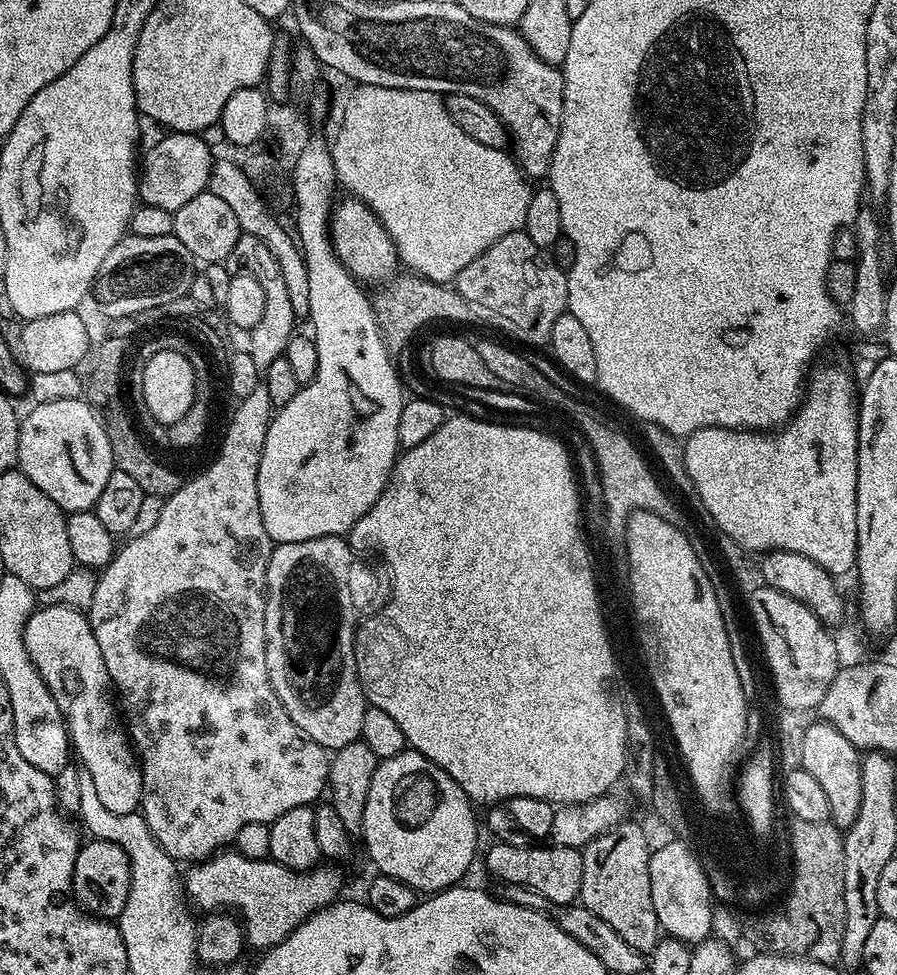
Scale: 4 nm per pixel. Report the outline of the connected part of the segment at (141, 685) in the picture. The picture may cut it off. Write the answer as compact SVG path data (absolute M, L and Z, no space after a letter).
M263 386L254 390L254 394L243 397L239 401L240 404L232 412L232 417L228 420L228 429L224 432L224 441L220 444L220 453L216 456L216 461L209 466L205 472L197 474L193 480L185 479L181 483L180 488L164 500L162 506L162 514L158 514L158 522L152 527L147 534L138 534L131 537L127 542L129 544L121 543L117 547L112 561L104 567L104 569L96 576L96 585L94 586L94 598L90 602L90 606L86 609L86 615L90 626L94 630L94 638L98 638L98 650L102 650L102 658L106 661L106 670L112 679L112 686L115 695L118 697L119 707L122 709L122 719L126 725L126 731L134 745L134 751L140 761L140 773L142 774L142 798L140 799L139 811L142 813L146 826L150 826L150 834L154 834L154 838L158 842L158 846L162 846L162 850L166 850L166 854L172 857L177 862L199 862L208 859L209 856L215 856L217 852L221 851L225 846L231 845L236 839L238 830L242 830L242 826L247 826L250 822L262 822L263 824L271 824L272 821L282 818L282 814L286 814L286 810L294 810L298 806L312 806L321 799L320 795L325 795L328 787L328 762L330 759L329 749L323 748L318 742L314 742L314 738L310 738L304 731L295 724L290 718L290 714L286 714L286 710L282 706L282 702L278 698L278 694L274 690L274 686L270 682L270 670L266 670L266 602L264 601L266 595L266 577L268 574L268 563L270 562L270 554L273 550L273 542L266 534L266 526L262 526L262 510L258 506L258 462L262 458L262 450L266 442L266 430L270 426L274 415L274 409L270 402L270 394L266 394Z

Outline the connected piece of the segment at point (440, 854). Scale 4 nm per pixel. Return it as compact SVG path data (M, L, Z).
M405 750L394 754L394 758L379 761L374 770L374 778L370 778L370 794L366 798L366 814L364 815L362 829L364 844L368 847L368 856L372 859L373 866L376 867L375 871L381 876L398 878L398 882L406 882L406 886L410 886L418 894L435 894L444 891L446 888L459 885L463 881L460 879L467 874L468 867L471 866L472 859L476 856L475 810L477 811L473 801L468 799L468 795L462 790L462 786L458 786L458 782L454 782L454 778L450 778L450 774L446 774L446 770L442 770L434 762L430 762L430 758L426 758L421 752Z

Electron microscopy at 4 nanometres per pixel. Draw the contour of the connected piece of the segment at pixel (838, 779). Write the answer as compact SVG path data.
M812 722L805 730L805 737L802 739L801 768L806 769L822 786L822 791L826 794L826 802L830 802L831 823L841 830L847 830L854 822L860 805L862 752L846 738L842 738L842 734L833 724L819 723Z

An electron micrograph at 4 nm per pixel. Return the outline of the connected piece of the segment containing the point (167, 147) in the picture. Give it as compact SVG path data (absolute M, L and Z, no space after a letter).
M168 132L143 153L137 177L137 195L143 204L173 213L208 187L214 163L209 146L197 133Z

